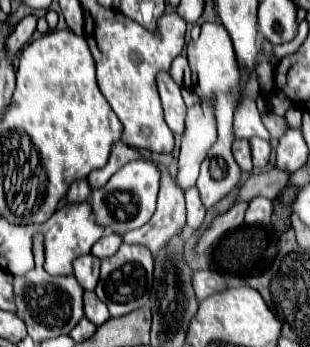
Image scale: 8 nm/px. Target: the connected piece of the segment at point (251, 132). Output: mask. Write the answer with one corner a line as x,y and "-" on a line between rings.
239,98
239,106
235,112
235,138
265,138
267,142
271,140
267,128
261,122
261,116
257,114
257,106
253,100
243,100

